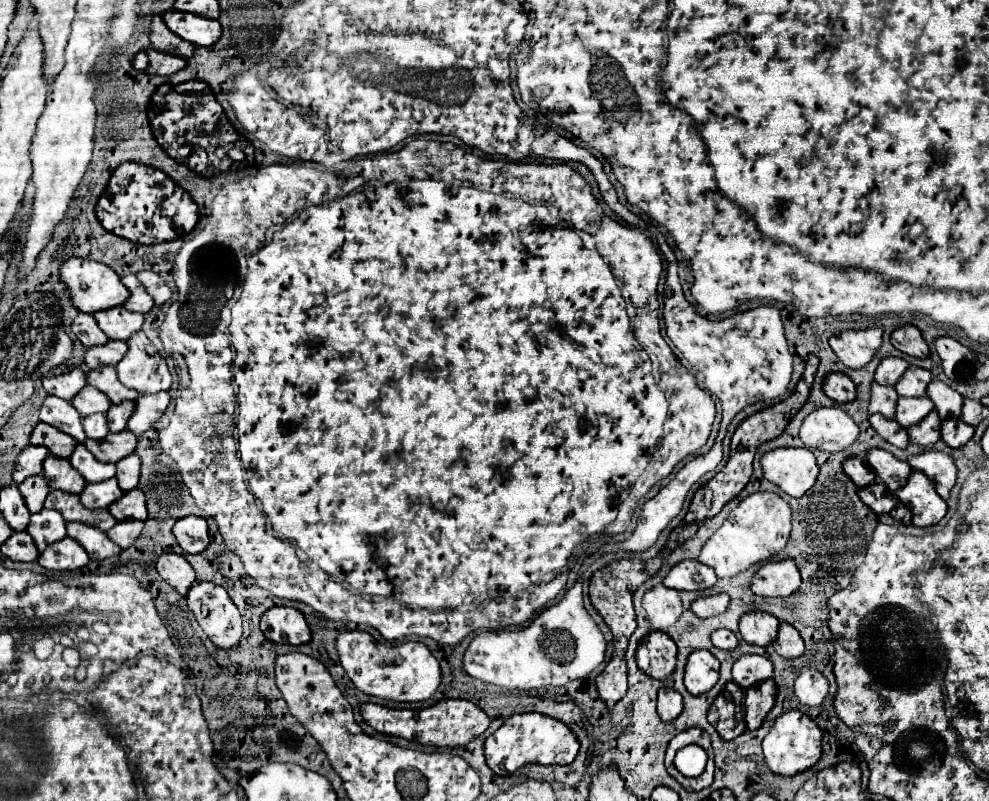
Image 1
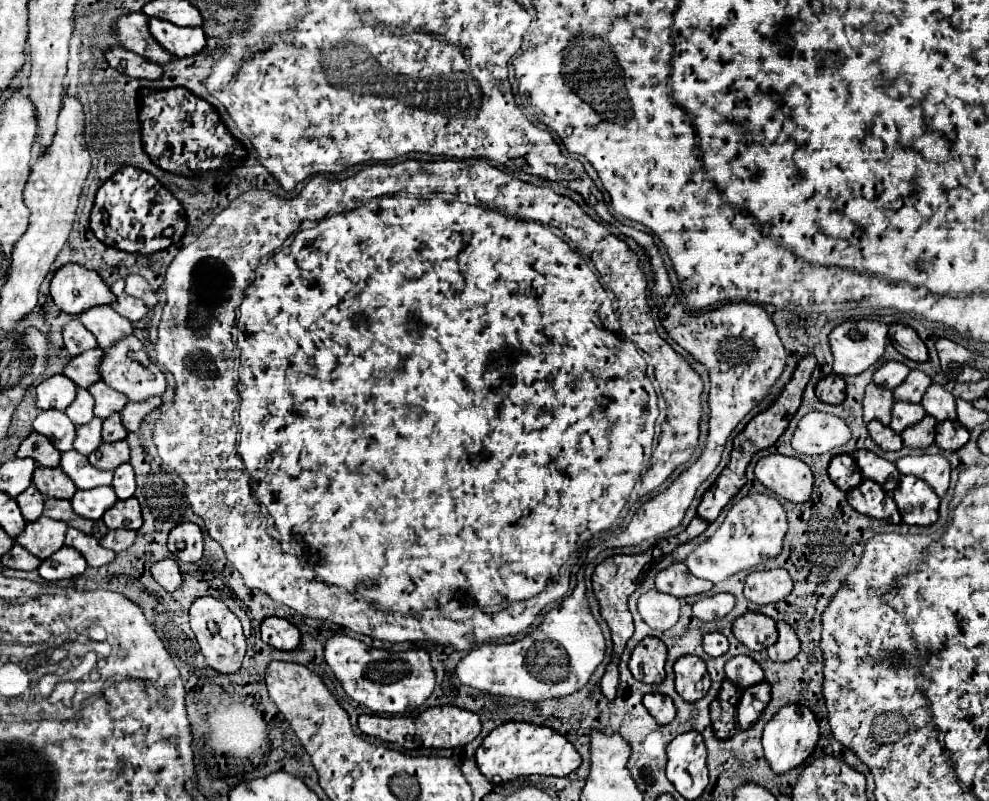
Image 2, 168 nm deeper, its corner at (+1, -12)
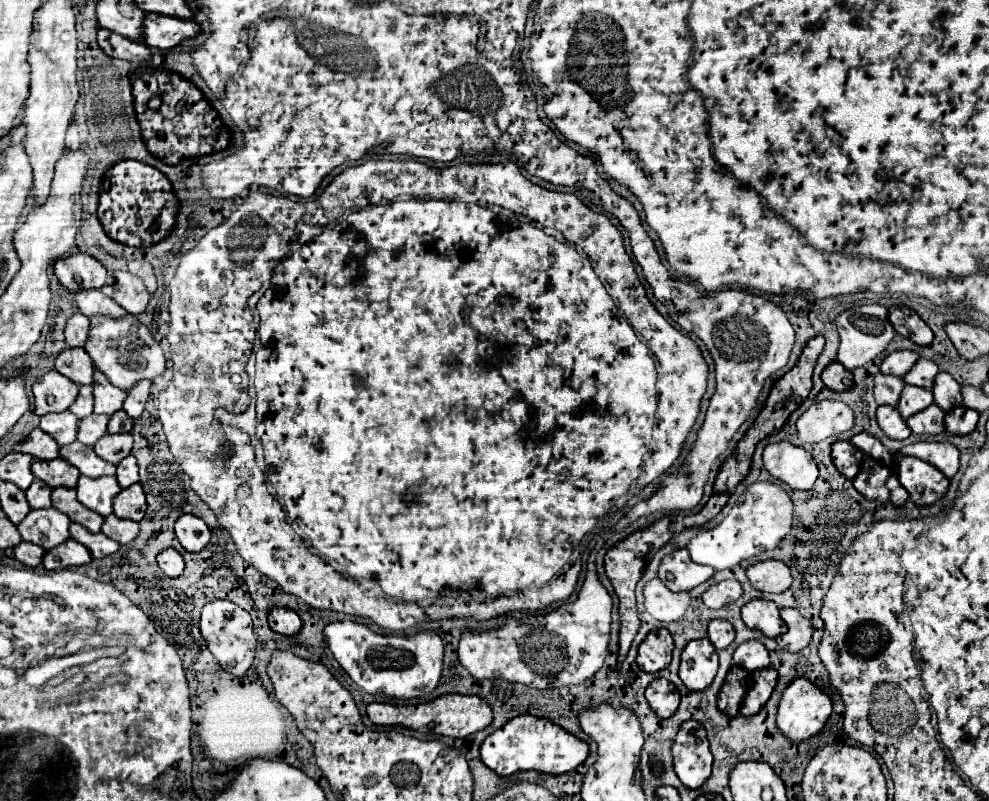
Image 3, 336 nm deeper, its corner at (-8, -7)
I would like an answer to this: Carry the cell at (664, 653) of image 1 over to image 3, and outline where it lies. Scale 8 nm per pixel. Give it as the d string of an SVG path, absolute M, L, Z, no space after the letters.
M654 629L642 641L636 663L642 671L656 673L668 667L672 659L672 649L674 649L674 643L672 643L672 635L668 633L668 629Z

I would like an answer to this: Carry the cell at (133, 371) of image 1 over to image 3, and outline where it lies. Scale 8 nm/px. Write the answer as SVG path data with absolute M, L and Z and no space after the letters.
M92 315L88 319L90 319L90 333L84 343L84 349L90 355L94 367L100 373L104 373L112 385L128 391L140 379L152 381L156 375L164 373L166 357L160 345L154 341L146 325L142 325L134 315L124 315L120 319L112 319L106 315Z

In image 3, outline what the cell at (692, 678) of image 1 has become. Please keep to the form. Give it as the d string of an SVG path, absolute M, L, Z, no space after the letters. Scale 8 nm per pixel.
M710 639L690 641L680 659L680 679L692 691L706 689L718 671L718 655Z

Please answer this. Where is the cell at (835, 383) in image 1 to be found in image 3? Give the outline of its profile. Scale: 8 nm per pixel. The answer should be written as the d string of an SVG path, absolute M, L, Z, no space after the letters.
M832 361L822 371L822 381L826 383L826 387L830 387L834 391L846 391L852 387L852 373L848 369L840 367L838 361Z

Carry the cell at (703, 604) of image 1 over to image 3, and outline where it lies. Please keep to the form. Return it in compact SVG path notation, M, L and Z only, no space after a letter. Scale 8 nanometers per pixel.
M720 581L712 587L708 587L702 595L702 601L710 609L722 609L730 603L734 603L742 595L742 585L738 581Z

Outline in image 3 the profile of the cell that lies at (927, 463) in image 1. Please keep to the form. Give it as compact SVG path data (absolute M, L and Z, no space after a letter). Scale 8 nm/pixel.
M918 441L900 451L900 455L914 455L922 461L938 467L948 479L958 471L958 449L952 443L936 443L936 441Z

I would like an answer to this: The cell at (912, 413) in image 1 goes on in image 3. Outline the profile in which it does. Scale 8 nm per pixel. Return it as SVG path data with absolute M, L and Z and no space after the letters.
M906 385L902 395L900 395L900 403L898 403L898 411L904 419L908 419L910 415L922 411L924 407L932 405L934 403L934 397L932 397L932 391L924 391L924 387L912 387L912 385Z

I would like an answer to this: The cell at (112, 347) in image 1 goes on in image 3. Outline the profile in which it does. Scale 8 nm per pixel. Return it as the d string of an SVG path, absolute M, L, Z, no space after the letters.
M66 347L58 353L54 369L76 385L92 385L94 365L82 347Z

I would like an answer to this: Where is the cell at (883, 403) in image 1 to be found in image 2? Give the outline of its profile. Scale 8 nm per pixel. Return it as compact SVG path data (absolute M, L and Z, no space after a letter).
M869 384L865 390L865 398L863 398L863 412L865 412L865 422L871 420L879 420L881 424L889 426L891 420L891 408L893 408L893 394L891 390L877 386L877 384Z

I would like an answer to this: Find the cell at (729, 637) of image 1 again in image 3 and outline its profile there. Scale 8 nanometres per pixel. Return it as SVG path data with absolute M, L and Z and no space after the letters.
M712 619L708 623L708 639L716 649L726 649L734 641L734 627L728 621Z

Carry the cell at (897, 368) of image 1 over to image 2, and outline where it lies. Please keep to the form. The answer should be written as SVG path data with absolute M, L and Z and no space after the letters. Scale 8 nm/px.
M887 362L883 364L875 374L873 374L873 382L877 386L883 386L883 388L897 388L909 374L909 368L901 362Z

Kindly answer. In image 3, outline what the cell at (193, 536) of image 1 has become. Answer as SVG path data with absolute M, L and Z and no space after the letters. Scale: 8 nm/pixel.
M182 515L176 521L176 537L186 551L196 553L196 551L204 549L206 543L210 541L210 529L206 527L206 523L200 517Z

